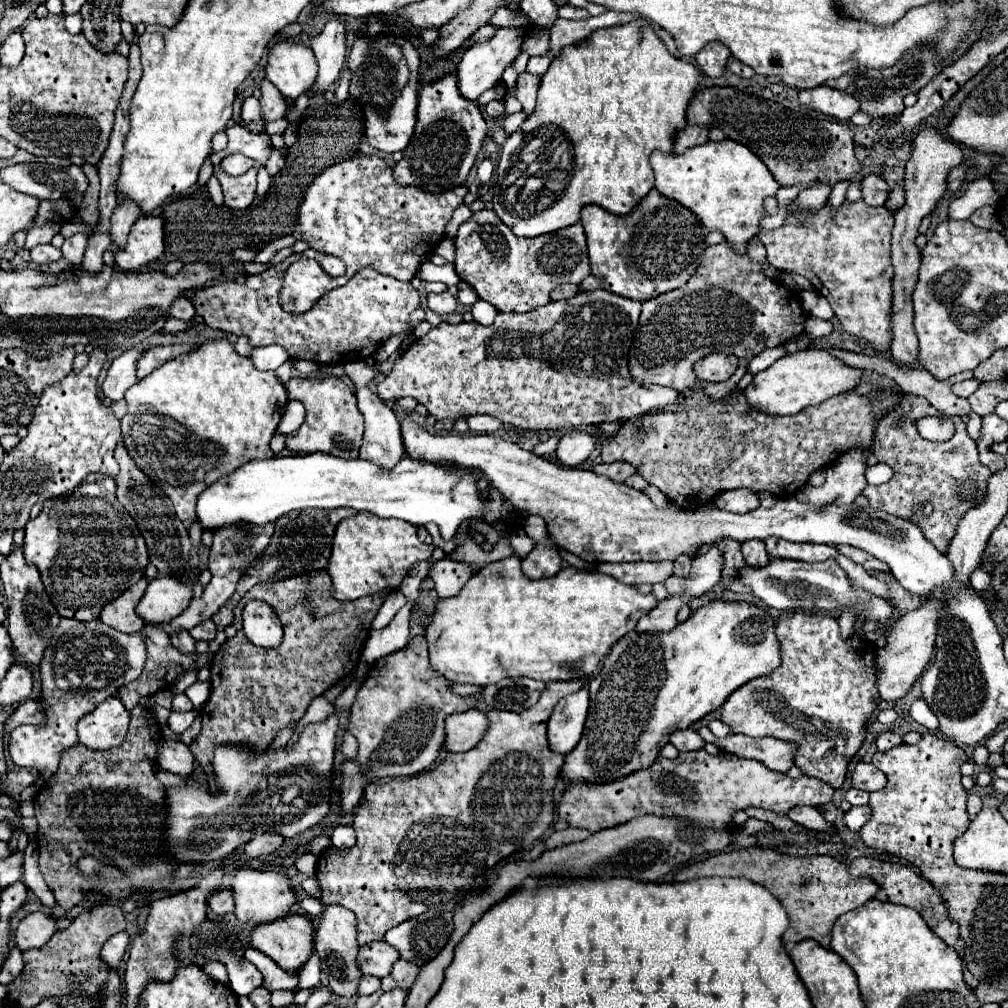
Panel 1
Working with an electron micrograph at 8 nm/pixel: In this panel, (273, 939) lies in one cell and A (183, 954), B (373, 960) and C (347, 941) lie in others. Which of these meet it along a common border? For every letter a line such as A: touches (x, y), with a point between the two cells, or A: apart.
A: touches (250, 938)
B: apart
C: touches (315, 935)

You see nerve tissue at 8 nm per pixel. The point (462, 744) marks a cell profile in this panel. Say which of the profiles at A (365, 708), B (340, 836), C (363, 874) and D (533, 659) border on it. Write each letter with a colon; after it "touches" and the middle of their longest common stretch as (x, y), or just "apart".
A: touches (448, 717)
B: apart
C: touches (478, 743)
D: apart

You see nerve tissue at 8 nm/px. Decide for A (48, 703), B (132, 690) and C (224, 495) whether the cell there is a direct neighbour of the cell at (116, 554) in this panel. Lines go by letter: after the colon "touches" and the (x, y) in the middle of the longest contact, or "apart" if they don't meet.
A: touches (79, 619)
B: apart
C: apart

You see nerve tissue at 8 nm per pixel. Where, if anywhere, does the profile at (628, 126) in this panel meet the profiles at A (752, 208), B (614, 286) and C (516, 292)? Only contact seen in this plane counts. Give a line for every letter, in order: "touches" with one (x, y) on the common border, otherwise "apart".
A: touches (651, 166)
B: touches (610, 211)
C: touches (529, 237)

